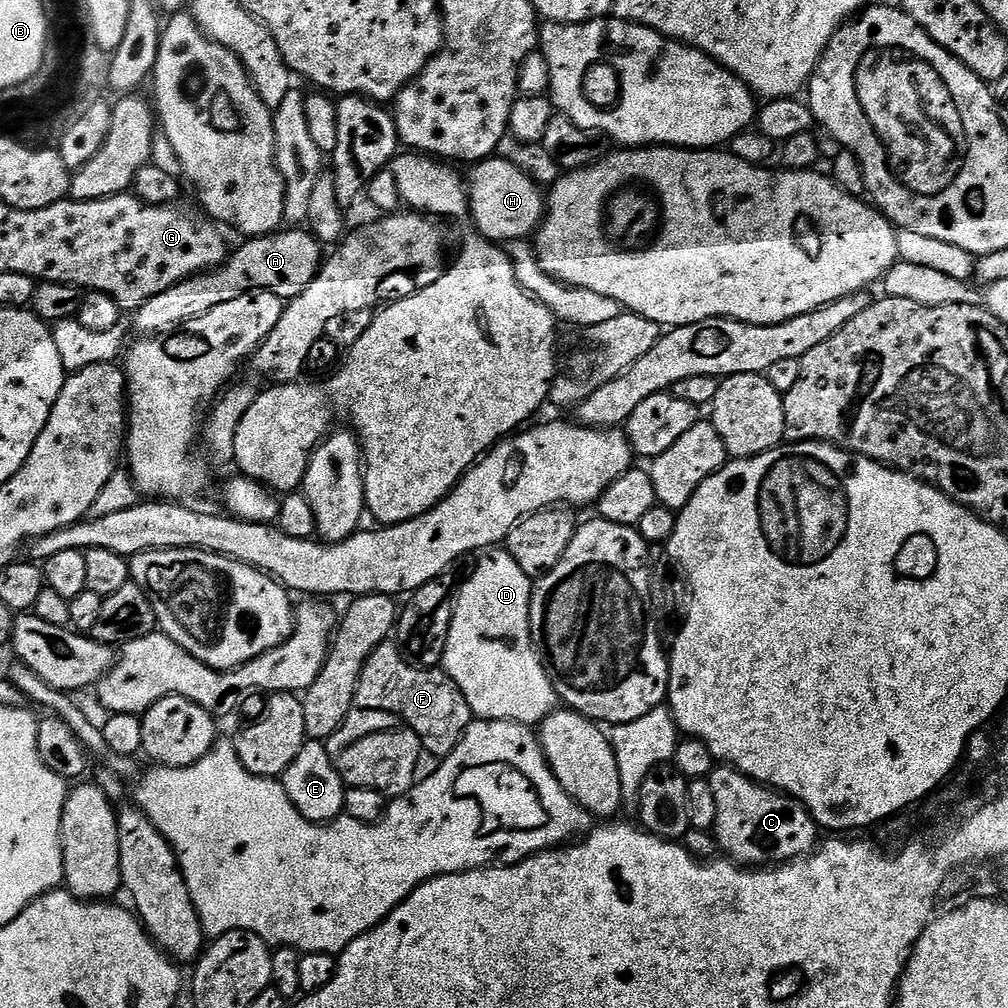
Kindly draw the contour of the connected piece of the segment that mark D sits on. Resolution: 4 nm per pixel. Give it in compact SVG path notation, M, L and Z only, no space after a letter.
M498 548L481 555L474 572L461 583L460 594L453 607L450 632L442 661L443 671L462 690L475 719L512 720L528 727L539 725L557 711L560 699L545 670L539 649L532 639L529 610L532 608L532 578L518 566L507 550Z

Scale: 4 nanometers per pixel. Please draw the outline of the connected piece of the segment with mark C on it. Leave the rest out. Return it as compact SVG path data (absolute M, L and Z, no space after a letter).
M718 766L707 779L718 806L714 835L727 855L741 866L779 866L807 857L817 847L818 825L798 800L758 784L736 768Z

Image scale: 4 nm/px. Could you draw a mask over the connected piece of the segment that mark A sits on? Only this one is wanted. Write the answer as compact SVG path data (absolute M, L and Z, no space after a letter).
M277 230L270 236L245 239L244 245L237 252L235 249L217 268L178 282L170 286L170 290L162 290L162 294L147 300L141 308L135 309L137 330L148 338L171 333L186 322L206 314L206 310L214 310L214 306L238 298L243 292L266 290L278 294L285 302L302 294L302 290L310 286L310 282L320 271L322 245L311 231L284 231Z

